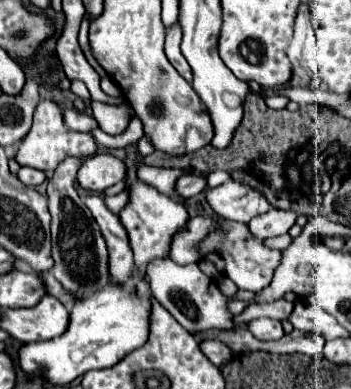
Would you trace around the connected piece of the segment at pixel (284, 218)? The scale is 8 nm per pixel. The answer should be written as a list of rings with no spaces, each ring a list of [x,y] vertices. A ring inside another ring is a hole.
[[[271,209],[259,217],[253,217],[249,221],[249,229],[255,237],[269,239],[269,237],[285,235],[295,225],[295,219],[297,219],[297,213],[293,213],[293,211]]]

